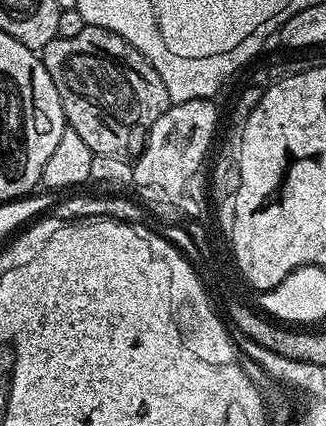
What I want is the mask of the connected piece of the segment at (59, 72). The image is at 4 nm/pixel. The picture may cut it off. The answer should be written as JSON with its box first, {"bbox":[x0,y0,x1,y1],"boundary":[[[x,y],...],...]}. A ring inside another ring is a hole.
{"bbox":[42,26,170,156],"boundary":[[[86,26],[75,38],[57,36],[42,49],[42,59],[62,102],[67,127],[72,128],[86,141],[93,154],[101,156],[139,156],[148,141],[148,132],[157,118],[170,106],[166,86],[158,78],[158,70],[130,42],[105,28]]]}

